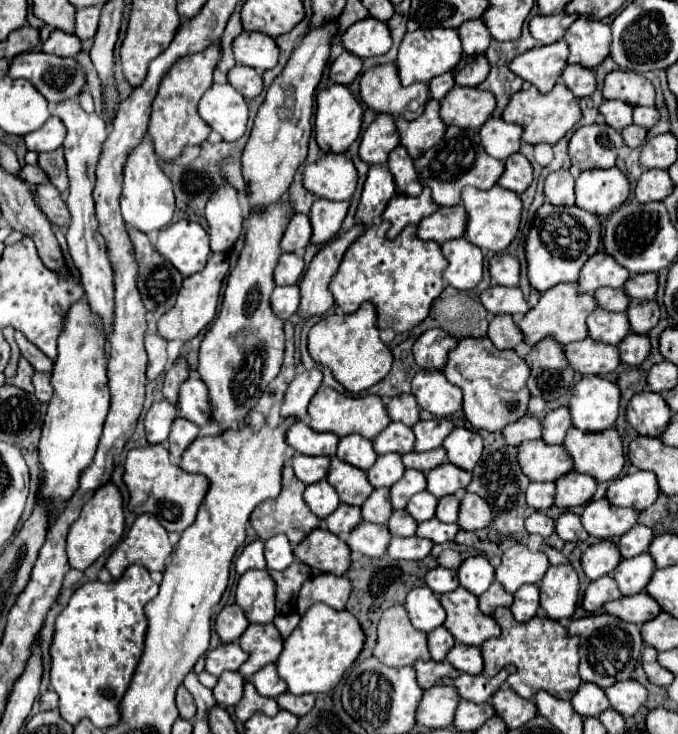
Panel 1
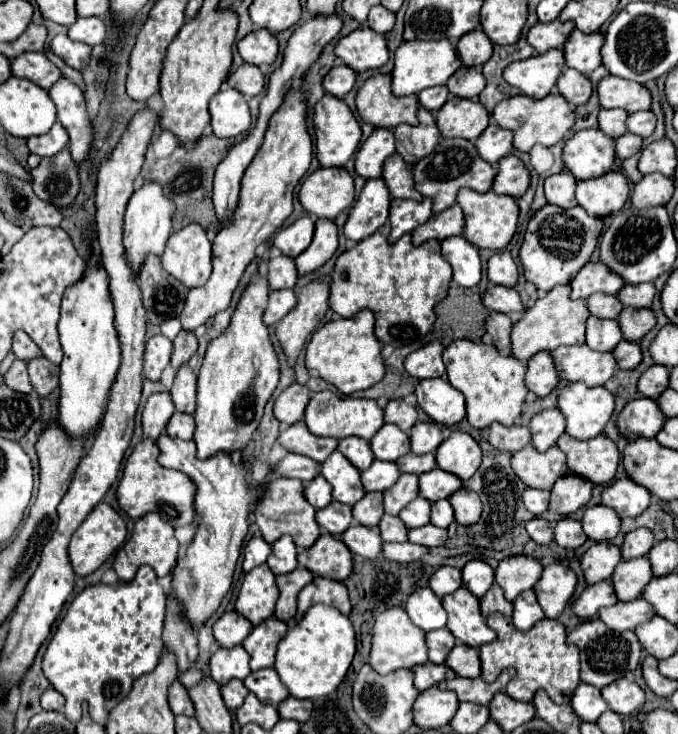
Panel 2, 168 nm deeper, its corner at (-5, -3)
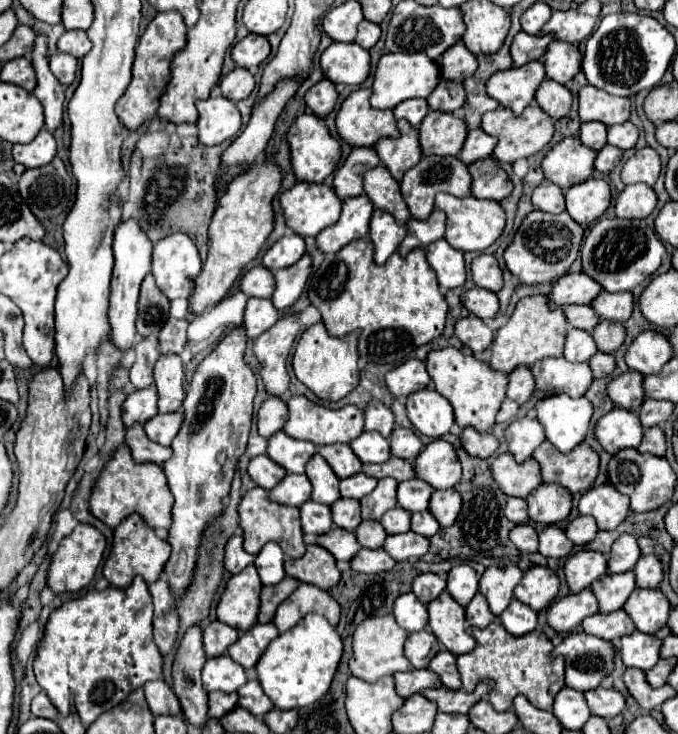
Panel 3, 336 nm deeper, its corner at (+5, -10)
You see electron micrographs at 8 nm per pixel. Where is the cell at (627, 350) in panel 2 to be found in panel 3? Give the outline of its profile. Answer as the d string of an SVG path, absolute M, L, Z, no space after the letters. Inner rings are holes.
M598 352L594 354L590 360L588 360L592 372L596 378L604 378L604 376L610 376L616 368L616 360L612 354L604 354L604 352Z

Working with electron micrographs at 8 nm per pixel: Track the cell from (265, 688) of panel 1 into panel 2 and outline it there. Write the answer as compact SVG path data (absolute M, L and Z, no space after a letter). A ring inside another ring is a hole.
M270 667L270 669L260 669L260 671L254 671L250 673L246 679L244 679L244 685L248 687L248 691L252 691L262 703L268 703L268 705L280 705L286 697L288 697L288 689L280 683L276 671Z

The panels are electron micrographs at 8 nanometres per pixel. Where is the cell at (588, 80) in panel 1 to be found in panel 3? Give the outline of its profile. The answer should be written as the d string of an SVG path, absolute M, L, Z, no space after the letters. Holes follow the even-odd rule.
M546 78L540 84L540 88L536 90L538 106L544 112L548 112L554 120L560 120L560 118L564 118L570 112L572 100L574 100L572 92L566 86L558 84L558 82L550 82L550 78Z

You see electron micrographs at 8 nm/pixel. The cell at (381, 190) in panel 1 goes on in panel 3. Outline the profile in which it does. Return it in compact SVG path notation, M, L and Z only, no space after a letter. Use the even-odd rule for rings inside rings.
M366 194L346 198L342 202L340 220L316 236L318 248L324 254L330 254L330 252L338 252L352 240L366 236L370 230L370 214L372 212L374 212L374 206L372 206L370 198L366 198Z

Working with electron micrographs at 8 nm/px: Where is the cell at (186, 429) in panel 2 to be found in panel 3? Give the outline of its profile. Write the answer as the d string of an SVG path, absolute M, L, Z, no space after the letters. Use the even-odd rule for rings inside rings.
M182 410L172 412L172 414L156 414L150 422L144 424L144 430L150 440L160 442L162 446L170 446L172 438L178 434L182 422L184 422Z

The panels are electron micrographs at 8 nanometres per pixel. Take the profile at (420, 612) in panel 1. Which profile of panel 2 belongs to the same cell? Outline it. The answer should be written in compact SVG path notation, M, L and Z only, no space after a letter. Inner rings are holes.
M428 587L410 593L406 601L406 613L410 615L412 623L424 631L440 629L446 625L446 611L442 601Z

